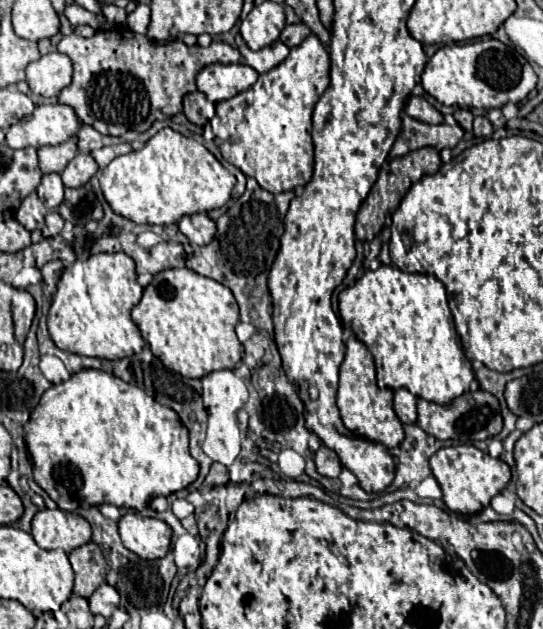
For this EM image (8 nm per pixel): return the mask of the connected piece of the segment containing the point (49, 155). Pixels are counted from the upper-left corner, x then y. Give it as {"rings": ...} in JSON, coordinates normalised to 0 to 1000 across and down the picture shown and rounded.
{"rings":[[[129,216],[122,226],[99,232],[99,235],[74,235],[70,248],[74,248],[74,270],[81,277],[92,273],[114,273],[125,258],[144,245],[144,219]]]}

